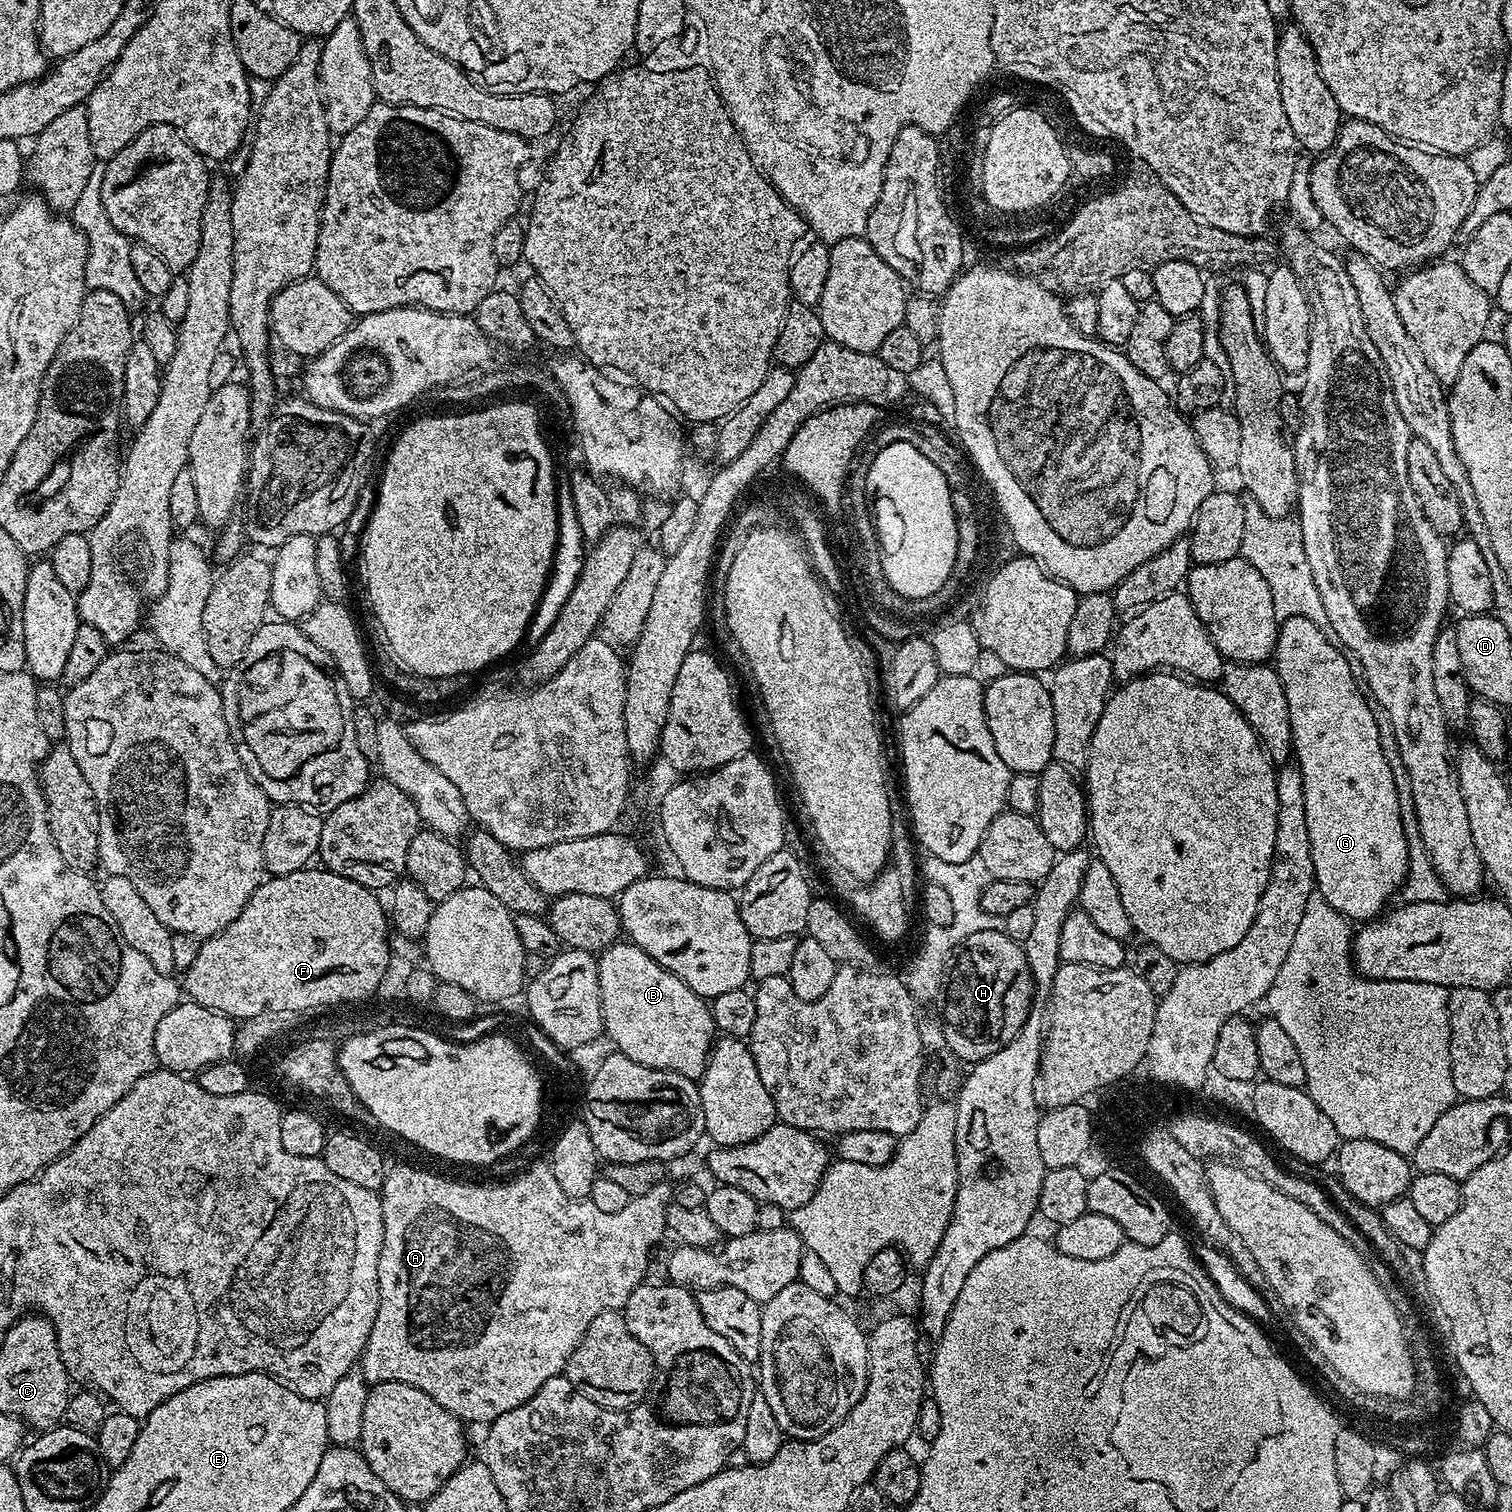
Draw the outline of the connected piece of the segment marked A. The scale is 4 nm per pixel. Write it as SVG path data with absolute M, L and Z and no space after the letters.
M551 1163L532 1164L517 1180L509 1184L467 1184L464 1180L451 1180L448 1176L439 1176L436 1172L427 1172L424 1168L415 1168L412 1164L396 1164L387 1169L384 1185L378 1193L382 1206L382 1226L384 1227L384 1245L378 1258L378 1314L370 1330L370 1338L364 1347L362 1371L369 1385L382 1382L402 1382L430 1394L438 1406L450 1410L462 1422L469 1425L487 1426L506 1410L522 1406L548 1378L561 1375L568 1367L570 1354L582 1342L590 1322L603 1312L615 1312L623 1309L632 1291L645 1283L648 1272L648 1255L652 1247L666 1236L668 1226L668 1206L674 1200L674 1188L668 1182L653 1184L646 1194L638 1194L626 1202L626 1207L618 1214L606 1214L598 1210L590 1199L572 1200L558 1186L554 1178Z

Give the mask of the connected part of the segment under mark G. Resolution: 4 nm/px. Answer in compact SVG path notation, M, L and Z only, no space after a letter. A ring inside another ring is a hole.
M1291 617L1279 625L1276 634L1274 667L1278 678L1282 682L1282 690L1286 690L1286 706L1290 706L1292 747L1295 763L1302 774L1302 790L1306 798L1306 830L1310 830L1310 846L1314 858L1316 888L1319 890L1320 895L1330 902L1330 906L1334 906L1334 910L1338 910L1348 917L1349 921L1357 922L1356 920L1360 920L1359 922L1367 922L1377 919L1389 907L1388 899L1395 892L1397 895L1401 891L1408 873L1408 847L1406 846L1406 834L1402 830L1402 818L1398 806L1398 794L1394 786L1394 774L1386 762L1386 754L1382 754L1382 742L1378 742L1378 722L1374 722L1374 715L1371 714L1370 707L1367 705L1369 697L1366 695L1361 681L1351 674L1348 656L1337 647L1333 637L1321 625L1315 624L1308 618Z

